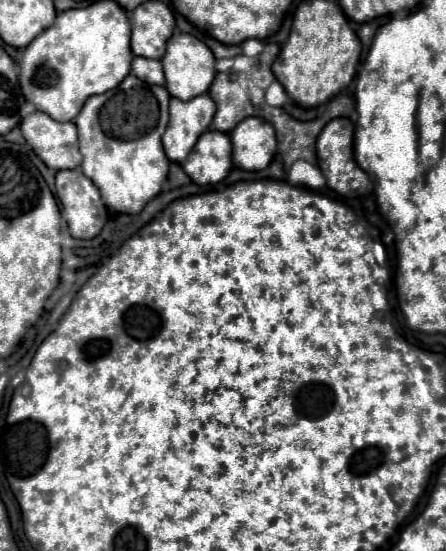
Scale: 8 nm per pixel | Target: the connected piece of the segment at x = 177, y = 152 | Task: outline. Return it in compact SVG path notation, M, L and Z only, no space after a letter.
M198 95L192 101L170 99L170 123L162 135L162 145L170 161L182 163L190 153L190 147L198 141L214 117L214 101L210 95Z

